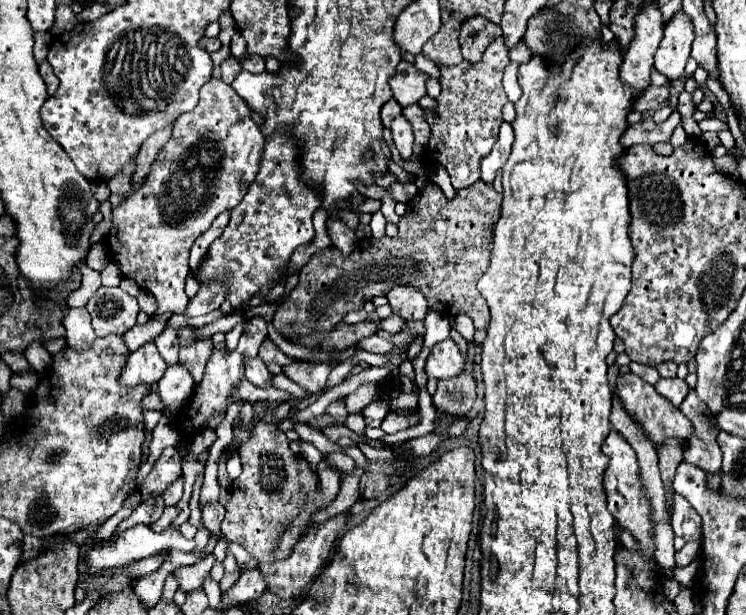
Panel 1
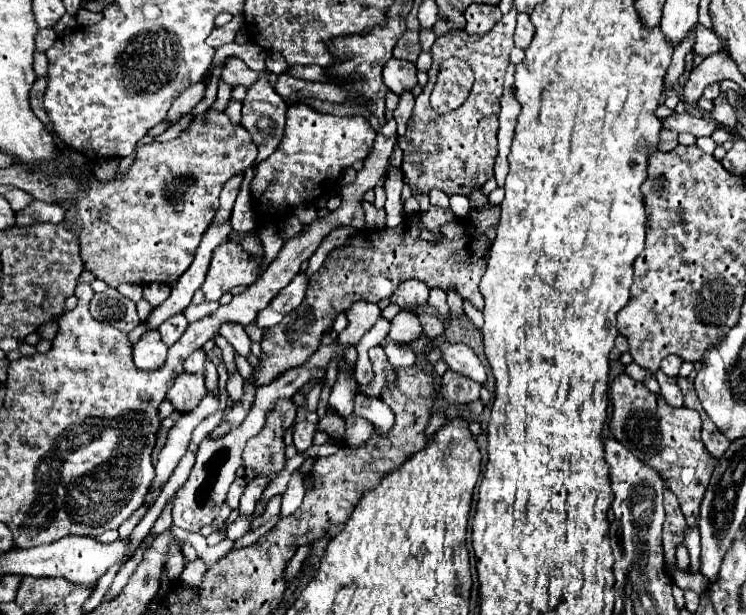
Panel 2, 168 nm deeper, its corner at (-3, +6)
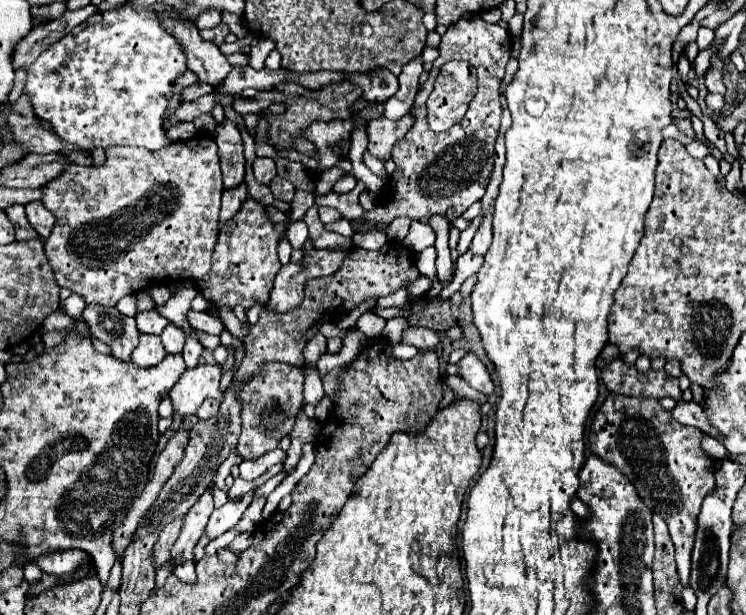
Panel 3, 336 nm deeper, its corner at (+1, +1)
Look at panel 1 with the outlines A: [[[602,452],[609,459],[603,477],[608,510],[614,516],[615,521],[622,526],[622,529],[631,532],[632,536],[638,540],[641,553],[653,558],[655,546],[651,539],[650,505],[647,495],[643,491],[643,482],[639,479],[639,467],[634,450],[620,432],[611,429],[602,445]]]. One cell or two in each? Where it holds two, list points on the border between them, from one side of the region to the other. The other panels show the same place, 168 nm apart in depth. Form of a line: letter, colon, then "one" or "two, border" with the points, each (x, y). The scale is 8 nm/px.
A: one

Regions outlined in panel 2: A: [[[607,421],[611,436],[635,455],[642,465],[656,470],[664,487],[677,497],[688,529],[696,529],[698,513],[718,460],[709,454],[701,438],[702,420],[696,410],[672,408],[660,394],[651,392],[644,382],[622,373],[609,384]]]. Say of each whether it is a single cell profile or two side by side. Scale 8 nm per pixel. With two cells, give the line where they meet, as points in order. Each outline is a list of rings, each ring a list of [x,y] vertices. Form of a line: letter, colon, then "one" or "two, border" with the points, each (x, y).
A: one

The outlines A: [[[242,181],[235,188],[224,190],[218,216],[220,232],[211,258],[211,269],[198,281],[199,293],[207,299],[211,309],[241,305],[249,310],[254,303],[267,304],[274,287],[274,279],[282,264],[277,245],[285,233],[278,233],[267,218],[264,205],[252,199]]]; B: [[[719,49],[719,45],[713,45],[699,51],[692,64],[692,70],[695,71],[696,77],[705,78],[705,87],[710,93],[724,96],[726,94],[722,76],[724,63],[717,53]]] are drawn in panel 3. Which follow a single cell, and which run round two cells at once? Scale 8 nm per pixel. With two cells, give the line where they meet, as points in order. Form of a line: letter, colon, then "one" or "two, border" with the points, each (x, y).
A: two, border (249, 195), (236, 213), (220, 228)
B: two, border (713, 46), (714, 52), (710, 58), (710, 66), (704, 77)

